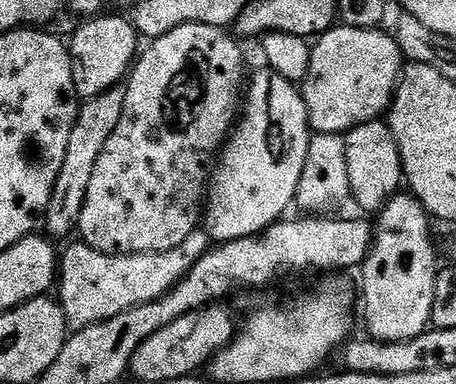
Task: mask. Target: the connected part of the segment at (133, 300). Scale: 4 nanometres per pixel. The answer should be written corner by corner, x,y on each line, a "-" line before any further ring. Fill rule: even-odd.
204,228
191,232
191,236
179,244
179,248
154,254
104,254
86,242
73,241
68,243
70,246
63,250
59,258
59,301
65,323
73,332
103,320
111,320
136,306
159,300
159,296
176,286
211,248
211,239

